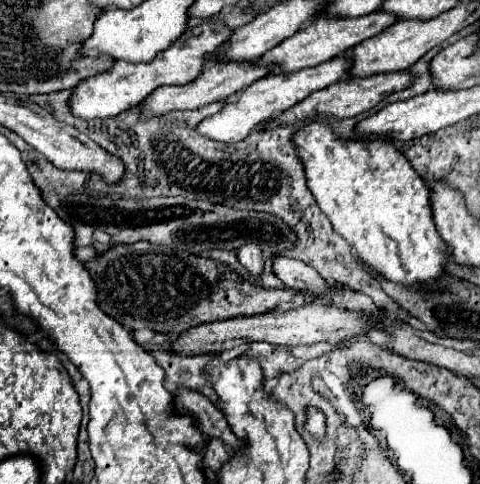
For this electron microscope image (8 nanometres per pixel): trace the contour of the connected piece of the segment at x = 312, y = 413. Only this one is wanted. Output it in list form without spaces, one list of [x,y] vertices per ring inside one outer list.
[[[307,406],[305,410],[307,422],[305,422],[305,430],[315,438],[315,440],[323,440],[325,438],[325,414],[315,408],[315,406]]]

